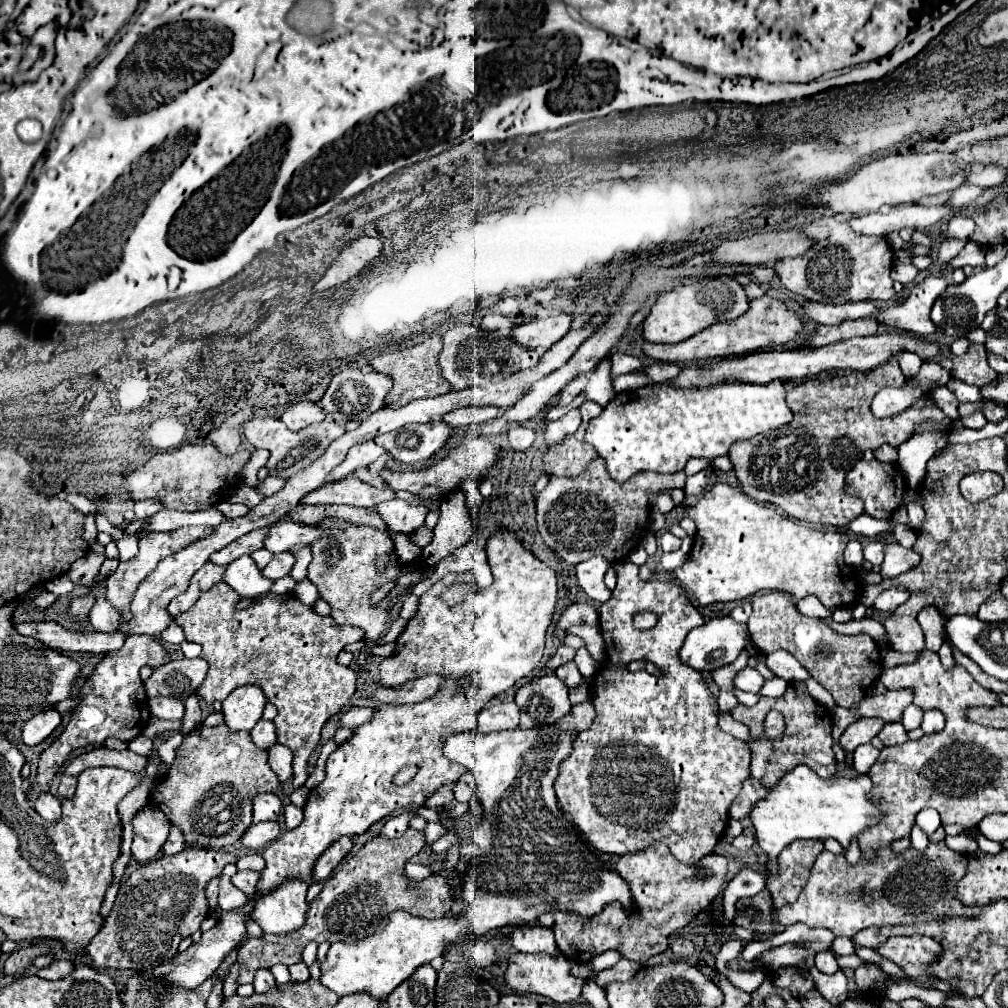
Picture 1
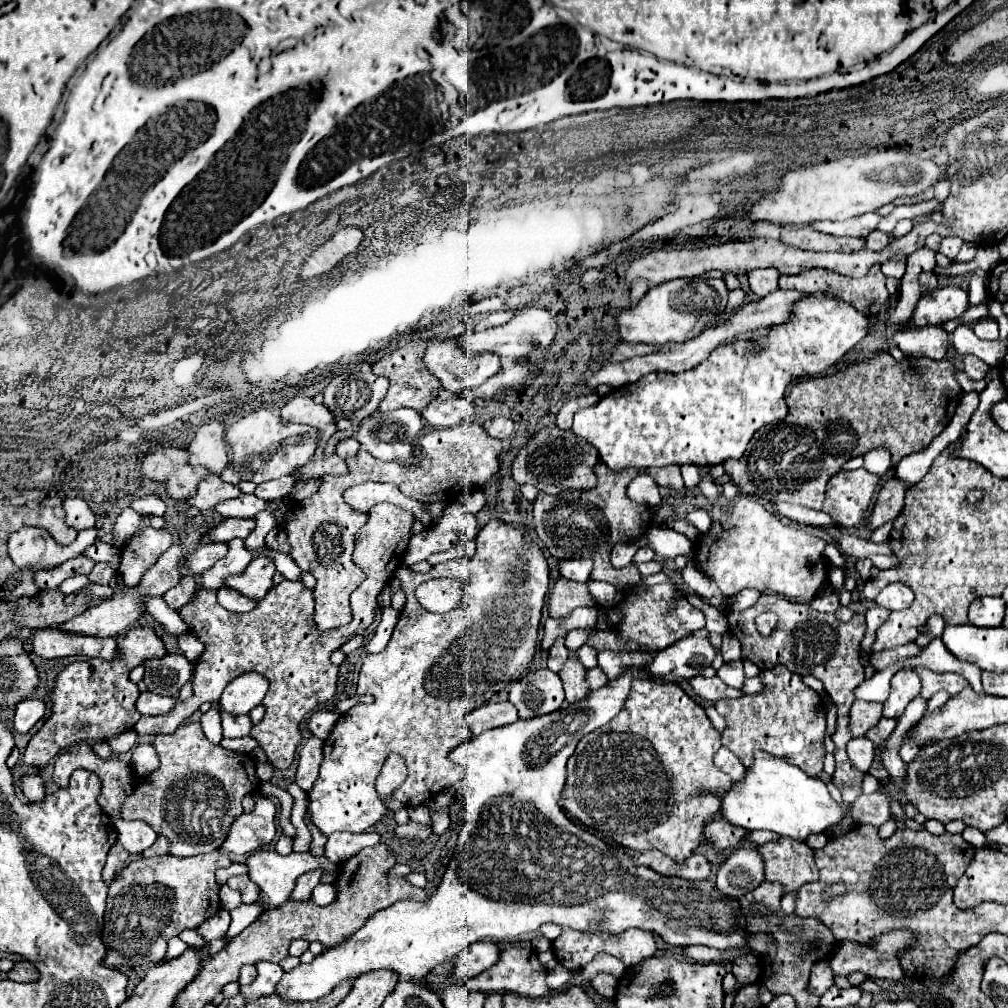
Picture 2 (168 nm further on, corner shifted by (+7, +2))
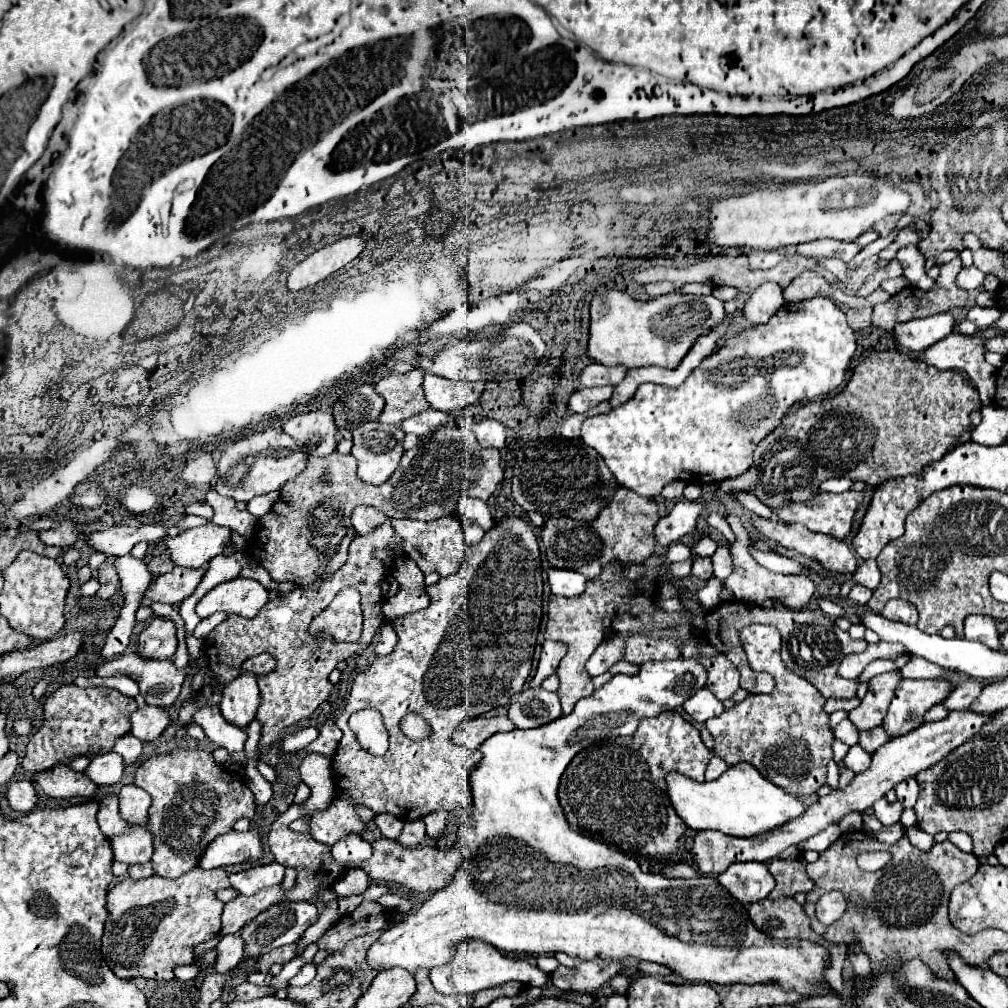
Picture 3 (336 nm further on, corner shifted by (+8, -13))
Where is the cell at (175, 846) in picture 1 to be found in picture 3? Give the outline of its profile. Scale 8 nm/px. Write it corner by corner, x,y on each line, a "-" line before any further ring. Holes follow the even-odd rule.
152,863
130,865
130,867
128,867
128,875
130,875
132,879
146,879
146,877
154,875
154,871
152,871

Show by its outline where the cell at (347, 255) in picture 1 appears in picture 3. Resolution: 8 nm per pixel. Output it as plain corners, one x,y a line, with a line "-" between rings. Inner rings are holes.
352,235
314,251
294,267
294,271
288,277
288,289
300,291
304,287
316,285
318,281
324,281
334,271
346,267
352,259
356,259
362,253
362,249
364,239
360,235

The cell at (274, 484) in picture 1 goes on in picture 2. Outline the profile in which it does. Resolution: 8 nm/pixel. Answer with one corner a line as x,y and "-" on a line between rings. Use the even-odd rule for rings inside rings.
211,476
209,480
203,480
199,484
199,492
197,492
197,496
193,496
193,500
189,504
177,504
177,508
189,510
191,506
195,506
199,510
209,510
209,508
215,508
219,502
235,498
239,494
241,494
239,486
227,484
219,476

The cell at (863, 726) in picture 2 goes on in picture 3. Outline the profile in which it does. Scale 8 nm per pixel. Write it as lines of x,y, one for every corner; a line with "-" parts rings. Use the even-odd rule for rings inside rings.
890,671
876,675
872,683
868,683
866,697
856,709
850,711
850,721
858,727
858,731
870,731
872,727
882,725
882,719
888,711
890,699
900,679
902,679
900,671

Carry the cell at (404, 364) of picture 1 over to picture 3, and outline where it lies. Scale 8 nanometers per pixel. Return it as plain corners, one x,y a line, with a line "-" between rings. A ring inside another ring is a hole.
412,369
408,373
392,373
378,381
376,393
386,399
386,407
380,415
380,423
398,425
402,419
408,419
424,409
428,401
422,393
424,371

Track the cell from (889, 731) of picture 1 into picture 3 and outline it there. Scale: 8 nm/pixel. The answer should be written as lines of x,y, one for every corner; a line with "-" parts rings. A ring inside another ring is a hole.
874,727
870,731
862,731
860,733
860,745
864,751
868,753
874,753
880,745
884,745
890,737
886,735
886,731
882,727

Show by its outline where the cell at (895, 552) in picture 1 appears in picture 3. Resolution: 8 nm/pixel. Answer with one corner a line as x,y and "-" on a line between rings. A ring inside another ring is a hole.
752,517
752,525
754,525
754,529
756,529
764,539
768,539
768,541
772,541
772,543
776,543
776,545
782,545
782,547
786,547
786,549
792,549
792,551
796,551
796,553
800,553
800,555
804,555
804,557
808,557
808,559
816,559
816,561
818,561
826,571
830,571
830,573
852,575
852,573
858,569
856,557
852,555
850,547
848,547
844,541
840,541
840,539
814,533
814,531
810,531
808,527
804,527
804,525
800,525
800,523
790,523
790,525
786,525
786,523
776,523
776,521
762,519
762,517

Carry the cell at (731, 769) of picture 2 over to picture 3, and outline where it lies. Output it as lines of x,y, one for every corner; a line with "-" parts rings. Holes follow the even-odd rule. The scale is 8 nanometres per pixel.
712,757
710,763
708,763
708,767
706,767
706,779
708,779
708,781
718,779
726,769
728,769
728,765
726,765
720,757

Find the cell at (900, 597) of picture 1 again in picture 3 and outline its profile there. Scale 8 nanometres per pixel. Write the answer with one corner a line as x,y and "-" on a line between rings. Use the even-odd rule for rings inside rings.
892,599
886,603
882,615
886,619
892,621
900,621
906,625
916,625
918,623
918,615
916,615
916,607
912,607
912,603
908,601
900,601
900,599

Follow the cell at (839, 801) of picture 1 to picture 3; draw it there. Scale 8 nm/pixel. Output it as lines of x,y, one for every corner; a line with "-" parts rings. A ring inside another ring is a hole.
738,763
728,767
716,781
698,783
680,773
668,773
668,797
676,815
694,831
714,829
732,837
752,837
772,827
780,827
788,819
802,815
804,805
780,787
768,783
750,763

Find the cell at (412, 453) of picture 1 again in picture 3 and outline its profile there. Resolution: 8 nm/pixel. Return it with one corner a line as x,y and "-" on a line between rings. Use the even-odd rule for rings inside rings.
370,421
370,429
356,427
352,431
352,439
354,439
354,447
350,453
358,461
358,479
362,479
364,483
370,483
370,485
380,485
380,483
388,481
388,477
396,471
396,467
402,459
404,433
396,425
384,427
378,421

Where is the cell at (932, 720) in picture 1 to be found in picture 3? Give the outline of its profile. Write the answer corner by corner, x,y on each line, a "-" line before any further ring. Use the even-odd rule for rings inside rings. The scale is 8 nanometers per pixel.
966,679
954,687
954,691
948,695
944,705
954,711
954,709
968,709
970,703
980,695
984,689
986,681
976,681
976,679

